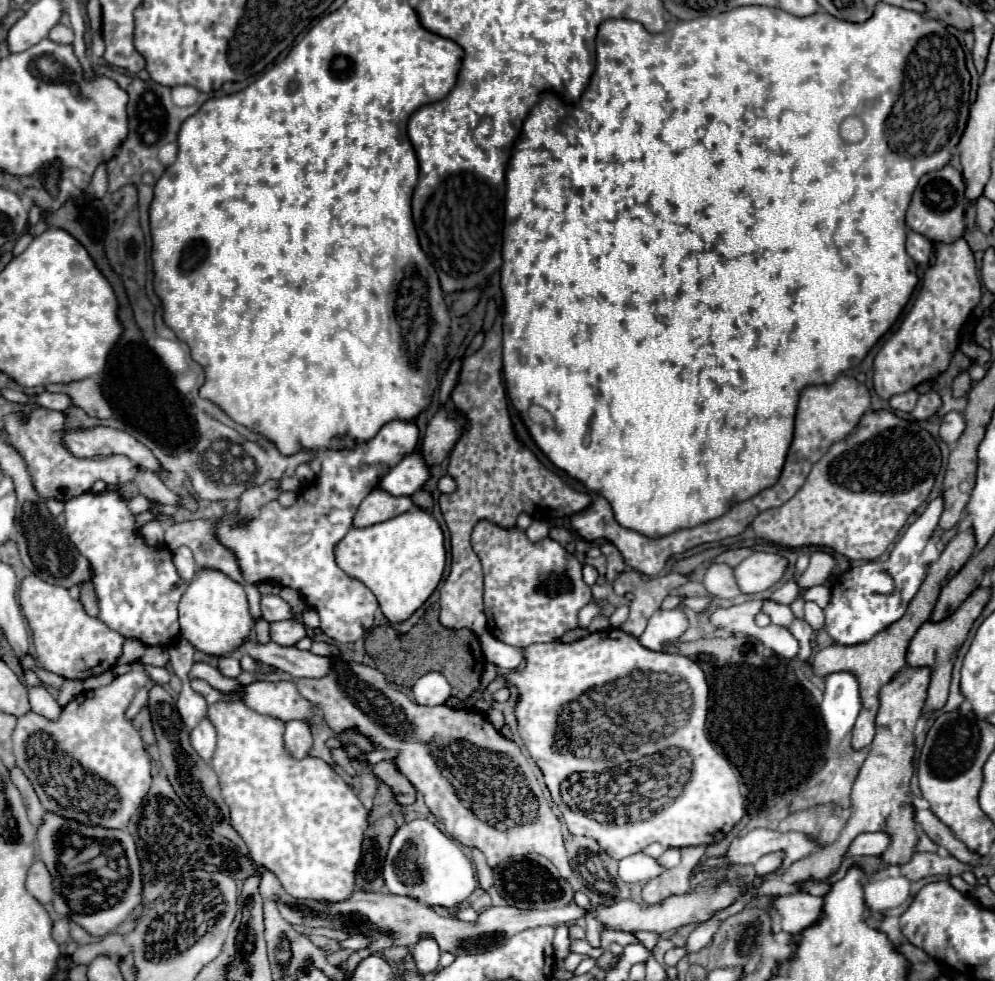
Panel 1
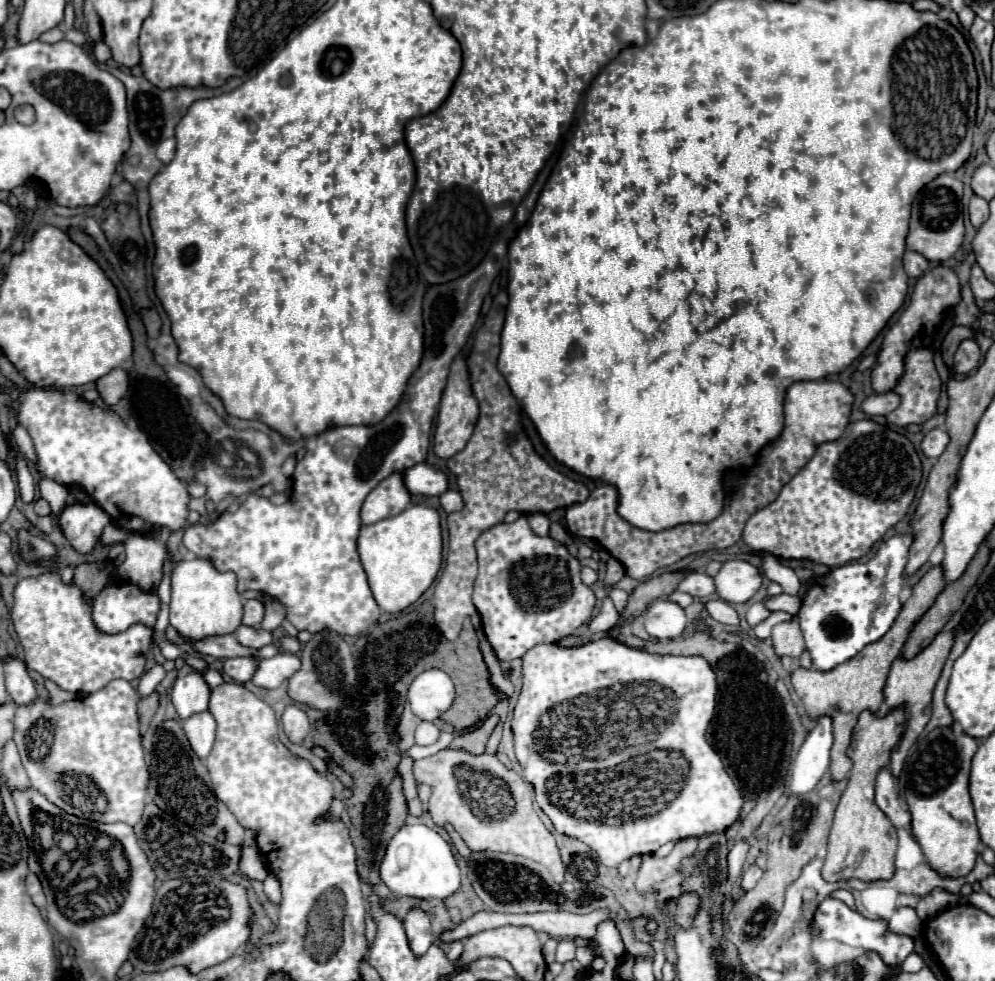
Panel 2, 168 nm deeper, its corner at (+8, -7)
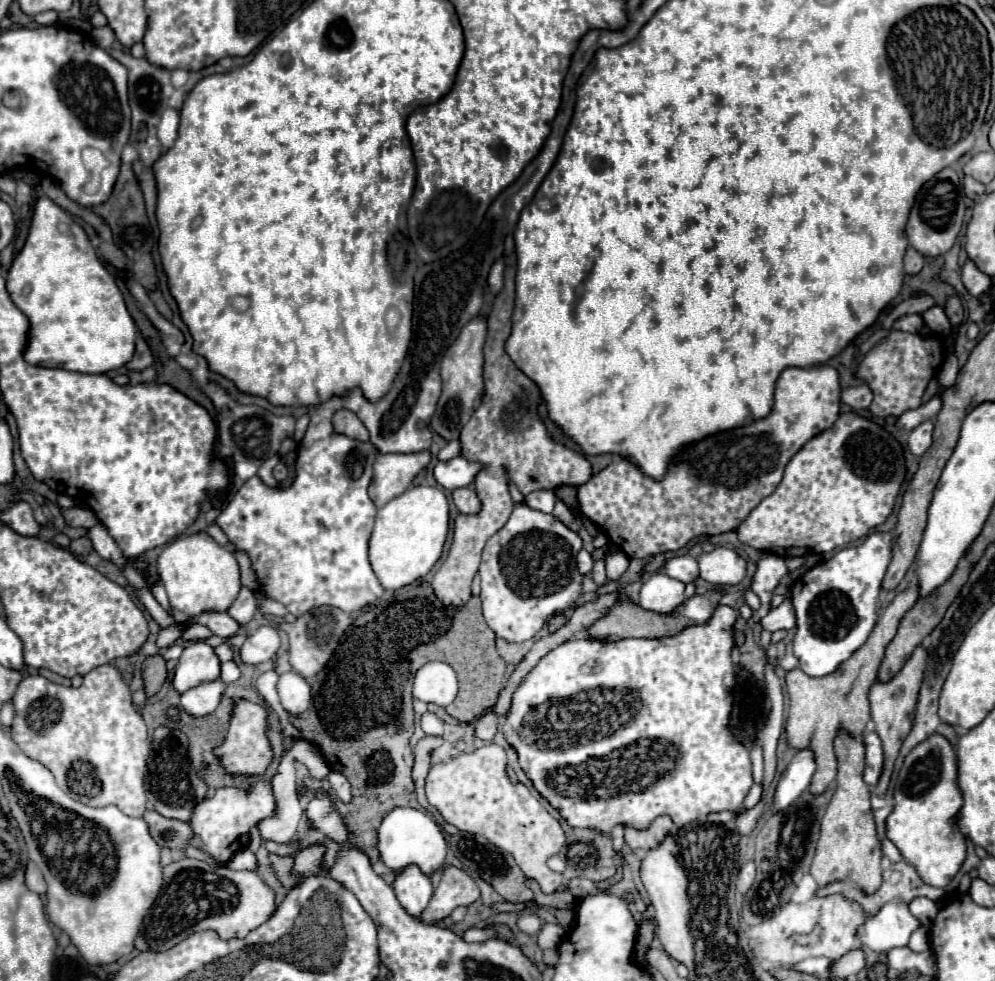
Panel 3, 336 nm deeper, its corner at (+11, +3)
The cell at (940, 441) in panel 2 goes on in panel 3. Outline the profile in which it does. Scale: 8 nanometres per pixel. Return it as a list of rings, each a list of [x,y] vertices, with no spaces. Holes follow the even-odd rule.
[[[925,421],[921,423],[919,427],[915,427],[911,433],[909,433],[909,439],[907,439],[907,447],[913,455],[923,455],[925,449],[929,449],[933,441],[933,423],[931,421]]]

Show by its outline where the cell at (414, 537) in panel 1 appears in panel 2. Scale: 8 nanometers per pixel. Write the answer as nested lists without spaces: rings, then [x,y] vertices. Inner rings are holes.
[[[410,505],[400,515],[362,527],[358,535],[358,555],[378,607],[384,613],[404,611],[432,585],[440,571],[442,533],[438,511],[426,505]]]

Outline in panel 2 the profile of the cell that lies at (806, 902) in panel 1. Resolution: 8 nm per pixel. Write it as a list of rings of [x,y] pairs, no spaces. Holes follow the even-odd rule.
[[[824,899],[818,905],[818,909],[812,917],[812,923],[810,923],[810,933],[812,933],[812,941],[836,939],[836,941],[842,941],[850,947],[862,947],[862,949],[868,949],[868,951],[876,951],[876,953],[880,953],[880,957],[888,965],[902,963],[914,951],[914,941],[910,937],[888,933],[886,921],[866,919],[860,913],[852,911],[848,905],[844,905],[842,901],[836,901],[836,899]]]

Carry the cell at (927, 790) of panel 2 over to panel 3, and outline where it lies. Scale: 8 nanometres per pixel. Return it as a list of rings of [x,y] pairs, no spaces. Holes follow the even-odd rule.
[[[941,735],[927,737],[909,753],[909,757],[905,757],[893,793],[895,807],[885,821],[887,839],[899,849],[901,857],[915,867],[923,883],[931,887],[945,887],[965,861],[965,837],[953,823],[963,805],[963,797],[955,781],[955,749]]]

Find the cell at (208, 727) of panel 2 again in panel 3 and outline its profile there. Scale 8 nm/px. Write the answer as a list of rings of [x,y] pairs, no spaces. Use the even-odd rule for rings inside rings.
[[[221,679],[203,681],[181,695],[181,709],[193,717],[205,717],[205,713],[213,713],[225,693],[225,683]]]

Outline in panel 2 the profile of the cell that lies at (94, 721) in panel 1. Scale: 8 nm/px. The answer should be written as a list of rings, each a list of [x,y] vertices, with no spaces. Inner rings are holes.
[[[116,679],[84,699],[66,701],[58,707],[52,707],[44,699],[38,699],[32,703],[32,707],[18,707],[14,715],[14,743],[30,777],[32,789],[42,793],[50,803],[70,815],[98,823],[120,821],[134,827],[140,821],[142,809],[146,805],[148,787],[148,769],[144,763],[136,715],[138,699],[140,697],[136,689],[128,681]]]

